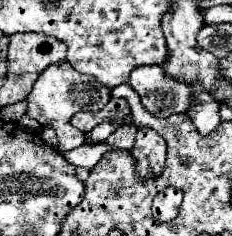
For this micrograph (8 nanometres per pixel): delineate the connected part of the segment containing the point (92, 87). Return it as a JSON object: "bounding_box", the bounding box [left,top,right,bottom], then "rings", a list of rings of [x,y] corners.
{"bounding_box":[28,62,110,152],"rings":[[[56,62],[48,66],[38,80],[34,82],[32,92],[28,94],[28,116],[38,120],[42,126],[52,126],[58,134],[58,150],[68,152],[85,142],[85,134],[74,127],[69,127],[70,118],[80,110],[98,112],[106,106],[110,100],[110,90],[106,86],[100,86],[96,78],[88,78],[86,74],[76,72],[68,62]]]}

